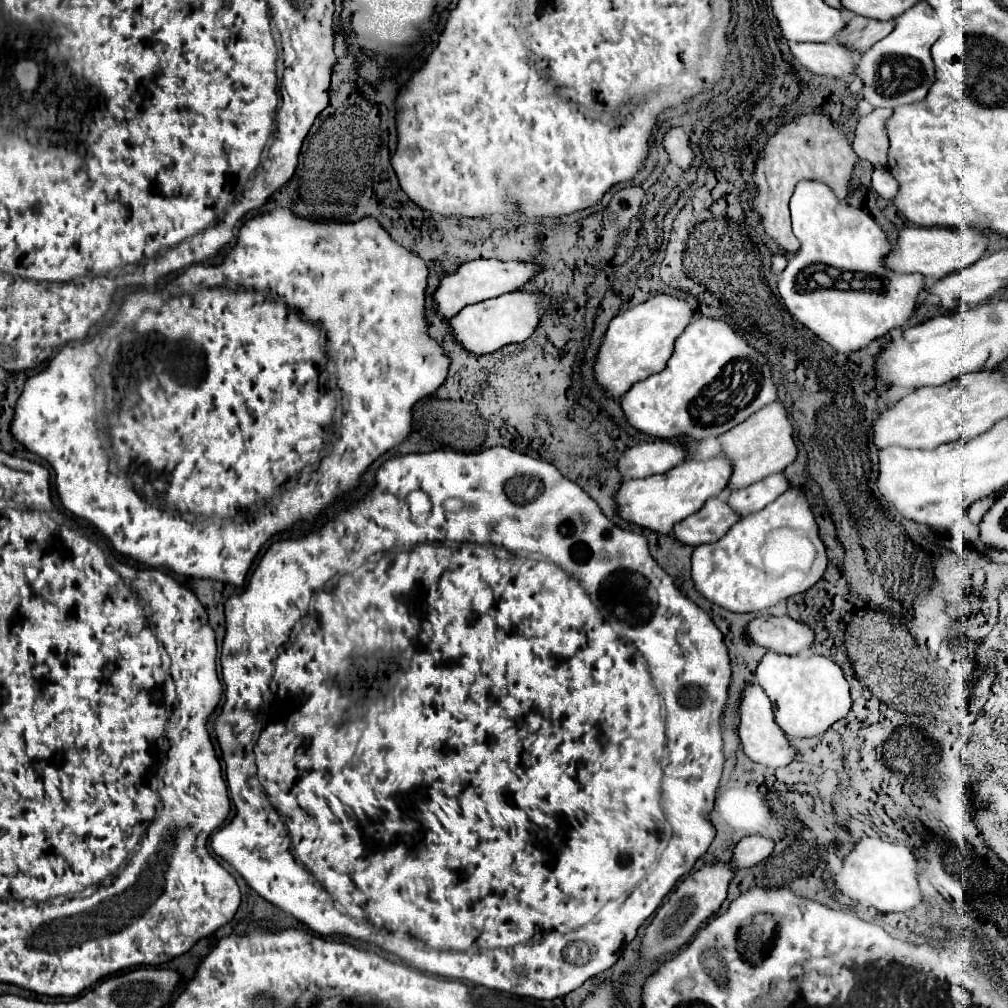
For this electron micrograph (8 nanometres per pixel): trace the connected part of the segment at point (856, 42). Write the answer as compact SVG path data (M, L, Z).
M855 16L849 20L847 28L837 34L839 44L849 46L851 50L863 54L867 48L871 48L877 40L883 40L893 32L893 20L869 20L865 16Z

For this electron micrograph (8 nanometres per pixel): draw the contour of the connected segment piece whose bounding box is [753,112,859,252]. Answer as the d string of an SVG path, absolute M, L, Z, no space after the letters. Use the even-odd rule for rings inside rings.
M819 112L805 114L789 122L781 128L765 146L761 160L755 170L755 186L757 194L753 198L755 210L763 218L763 226L767 234L787 252L799 250L799 240L793 236L791 230L791 214L789 214L789 198L795 192L797 182L801 180L821 180L829 182L829 188L839 196L839 200L847 198L851 170L857 162L857 154L845 140L843 132L833 126L833 122Z

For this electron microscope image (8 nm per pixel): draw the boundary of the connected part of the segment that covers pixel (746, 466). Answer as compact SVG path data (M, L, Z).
M775 400L769 406L751 414L745 422L725 432L719 438L719 442L723 444L723 456L727 456L735 468L727 490L745 488L747 484L763 480L769 474L783 472L797 458L797 444L793 440L793 424L781 400Z

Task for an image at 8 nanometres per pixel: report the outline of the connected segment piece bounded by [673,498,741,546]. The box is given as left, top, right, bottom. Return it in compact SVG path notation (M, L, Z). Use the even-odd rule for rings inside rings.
M711 498L699 512L679 522L673 534L677 540L689 546L717 542L735 522L739 522L739 518L741 516L733 512L733 508L725 500Z

